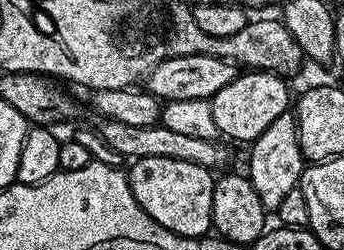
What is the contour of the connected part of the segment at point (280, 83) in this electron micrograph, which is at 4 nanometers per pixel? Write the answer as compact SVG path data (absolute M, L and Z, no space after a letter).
M250 71L238 73L233 78L231 85L223 85L219 93L215 93L209 100L211 105L211 117L215 117L215 125L218 132L226 140L246 139L252 141L259 138L263 129L275 121L275 117L286 114L291 107L291 95L289 99L289 87L284 78L270 71Z

